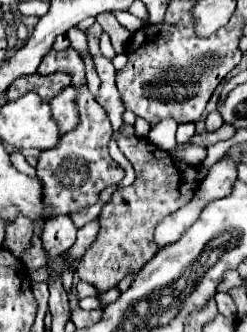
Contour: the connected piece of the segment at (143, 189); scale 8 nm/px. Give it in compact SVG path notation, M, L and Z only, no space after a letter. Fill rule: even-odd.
M84 19L78 29L86 35L88 51L90 51L90 57L94 61L96 73L100 77L100 91L98 91L98 95L94 99L98 99L98 103L106 109L106 113L110 117L110 123L114 127L114 139L118 143L118 147L128 147L126 157L128 157L128 161L132 163L132 167L136 171L136 181L126 189L114 191L110 201L102 207L98 237L88 247L88 251L84 253L84 257L80 259L80 263L76 267L76 273L78 273L78 277L82 281L94 283L98 287L98 291L104 293L104 291L116 287L126 275L136 275L154 257L154 253L158 251L158 245L154 245L154 229L156 229L156 225L166 215L174 213L176 209L180 209L184 203L188 203L194 197L194 193L200 187L200 183L204 181L208 169L202 167L202 163L188 165L186 161L182 161L176 155L176 149L172 149L172 155L170 155L166 151L152 149L156 145L152 145L148 139L126 137L126 135L120 133L122 131L122 113L126 109L124 109L124 103L120 99L118 89L114 87L114 71L116 69L110 63L110 59L106 59L100 53L98 37L88 35L88 27L92 23L94 21ZM184 183L190 183L190 193L180 193Z

